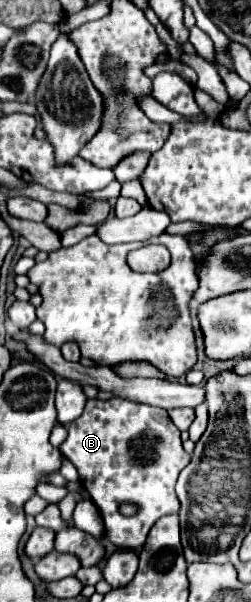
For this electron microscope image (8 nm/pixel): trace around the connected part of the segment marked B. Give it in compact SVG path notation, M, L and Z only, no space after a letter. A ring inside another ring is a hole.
M123 398L87 400L83 414L69 424L69 436L61 444L61 454L67 456L75 464L83 488L89 492L93 504L99 508L105 520L107 540L119 548L135 550L137 546L143 546L151 526L159 518L179 512L179 500L175 496L175 482L177 482L179 472L189 464L191 456L183 450L179 430L173 426L173 422L167 416L167 410L163 408L135 404ZM125 502L135 504L137 514L133 516L121 514L119 506Z

